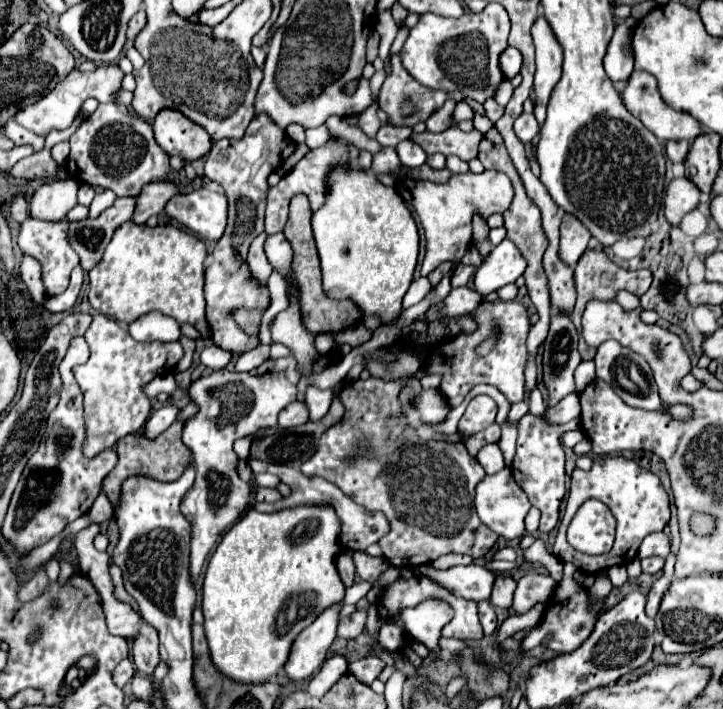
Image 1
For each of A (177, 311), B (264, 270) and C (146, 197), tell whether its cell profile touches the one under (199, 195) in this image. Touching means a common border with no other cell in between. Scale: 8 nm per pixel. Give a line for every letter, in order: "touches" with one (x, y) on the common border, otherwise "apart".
A: touches (189, 231)
B: apart
C: touches (169, 199)

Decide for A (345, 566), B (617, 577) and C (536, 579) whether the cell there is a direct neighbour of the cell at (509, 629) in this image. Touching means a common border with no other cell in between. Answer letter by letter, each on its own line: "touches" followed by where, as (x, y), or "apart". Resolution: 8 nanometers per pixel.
A: apart
B: apart
C: touches (531, 607)

